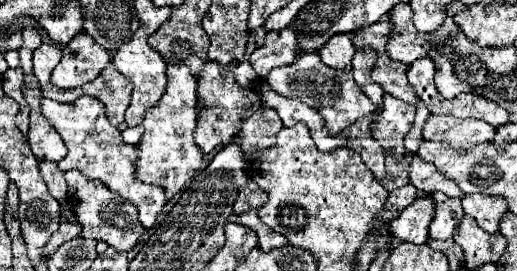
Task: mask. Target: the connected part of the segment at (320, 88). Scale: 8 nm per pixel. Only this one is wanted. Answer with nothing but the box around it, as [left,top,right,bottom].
[261,54,377,136]

